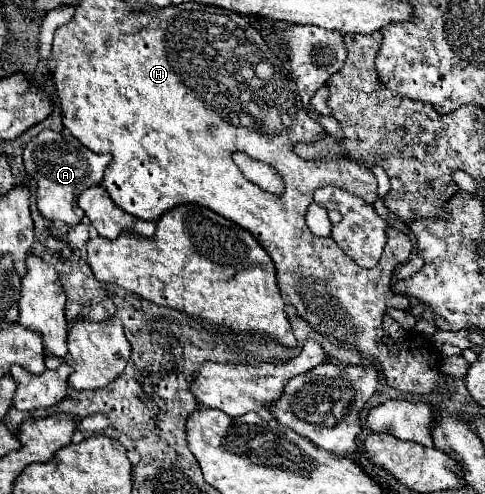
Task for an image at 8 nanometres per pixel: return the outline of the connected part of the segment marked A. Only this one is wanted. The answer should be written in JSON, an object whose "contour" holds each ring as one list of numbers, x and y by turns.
{"contour":[[40,131,24,149,26,173,38,181,38,211,50,221,62,221,66,225,76,225,82,221,84,211,78,207,78,195,92,185,100,185,104,169,112,157,106,153,92,153,68,131]]}

